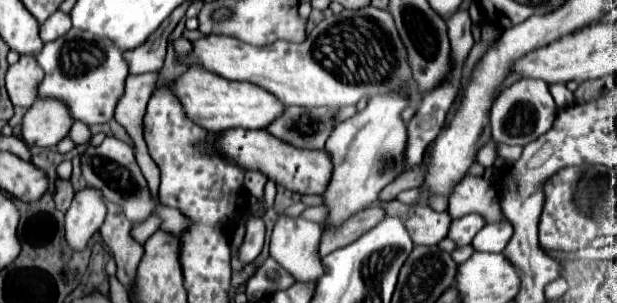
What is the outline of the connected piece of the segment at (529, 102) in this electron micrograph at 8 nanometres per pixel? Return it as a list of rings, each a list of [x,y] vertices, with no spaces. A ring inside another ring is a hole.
[[[518,80],[510,88],[506,88],[490,110],[490,126],[492,126],[492,138],[500,144],[516,144],[526,146],[528,142],[534,142],[538,136],[548,132],[552,128],[552,122],[556,118],[556,104],[554,98],[548,92],[548,84],[544,80]]]

